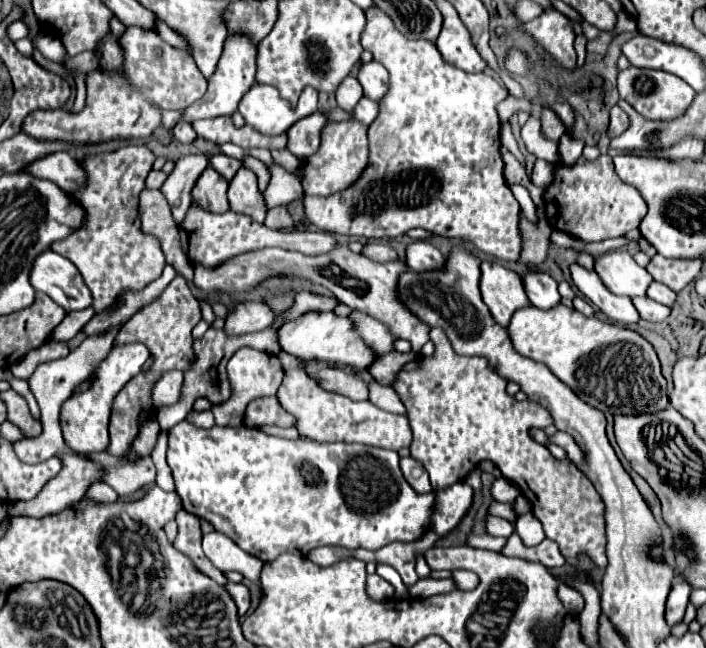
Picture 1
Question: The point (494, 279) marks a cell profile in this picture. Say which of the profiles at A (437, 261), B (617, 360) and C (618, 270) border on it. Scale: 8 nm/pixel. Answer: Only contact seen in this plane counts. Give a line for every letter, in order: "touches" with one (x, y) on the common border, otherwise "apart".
A: apart
B: touches (515, 312)
C: apart

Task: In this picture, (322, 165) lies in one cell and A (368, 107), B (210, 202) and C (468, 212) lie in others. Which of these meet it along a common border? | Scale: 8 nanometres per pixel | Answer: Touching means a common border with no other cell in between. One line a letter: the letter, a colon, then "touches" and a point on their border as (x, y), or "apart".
A: touches (360, 121)
B: apart
C: touches (356, 180)

